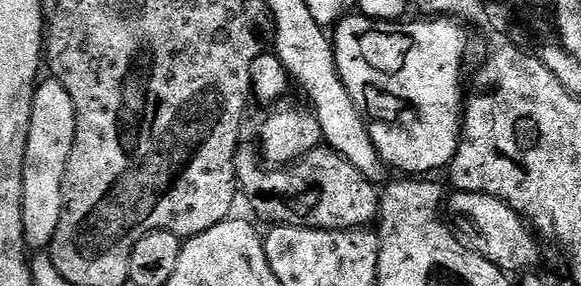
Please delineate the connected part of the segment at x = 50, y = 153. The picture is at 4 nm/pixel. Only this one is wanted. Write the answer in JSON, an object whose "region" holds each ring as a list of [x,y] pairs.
{"region":[[[53,76],[39,81],[34,89],[32,100],[32,124],[28,128],[28,148],[24,160],[24,176],[22,177],[22,219],[24,220],[24,236],[26,245],[31,251],[42,252],[49,247],[56,236],[56,228],[60,228],[60,216],[64,208],[62,181],[68,168],[68,156],[72,156],[72,148],[76,140],[76,104],[72,104],[72,96],[68,96],[68,88],[60,84]]]}

